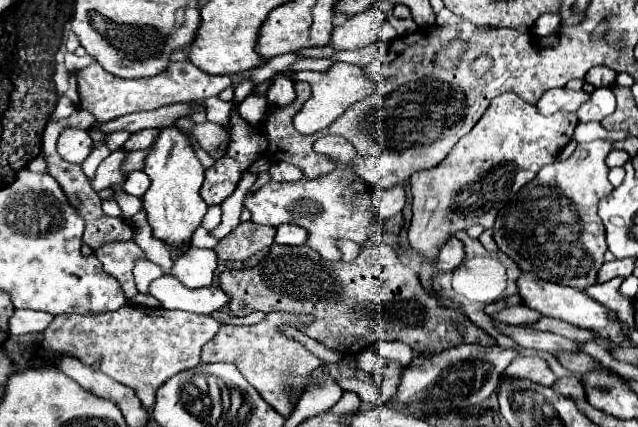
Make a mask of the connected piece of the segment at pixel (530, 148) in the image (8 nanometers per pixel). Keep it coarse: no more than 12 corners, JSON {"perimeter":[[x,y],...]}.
{"perimeter":[[515,94],[411,176],[409,248],[433,288],[451,236],[497,212],[571,142],[577,114]]}

